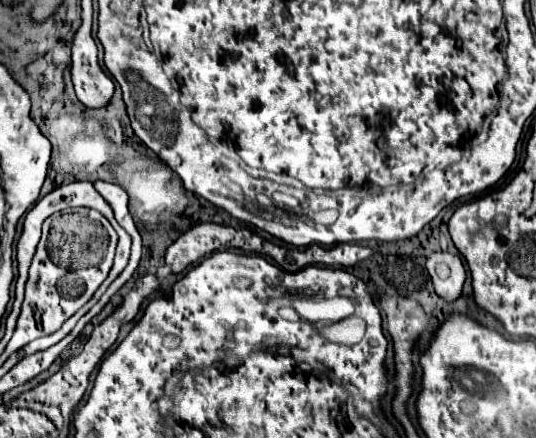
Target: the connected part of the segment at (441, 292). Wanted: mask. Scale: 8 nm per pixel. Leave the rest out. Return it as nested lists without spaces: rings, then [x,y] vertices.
[[[435,252],[427,260],[427,270],[441,300],[445,300],[447,304],[459,300],[465,282],[465,266],[461,256],[453,256],[449,252]]]

